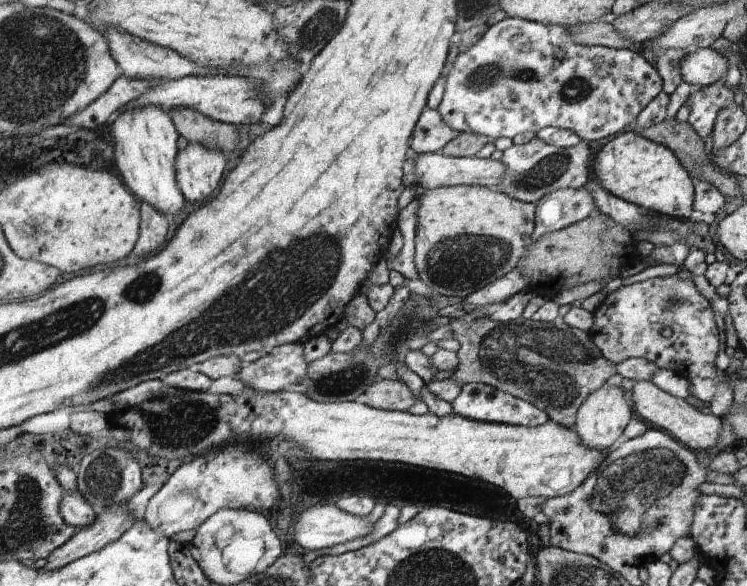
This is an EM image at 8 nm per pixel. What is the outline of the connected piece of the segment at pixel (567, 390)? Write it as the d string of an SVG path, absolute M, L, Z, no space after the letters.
M522 317L511 323L492 319L467 323L463 318L453 320L451 328L455 338L461 342L461 348L458 350L460 368L453 373L451 380L463 386L470 383L492 385L515 397L534 403L538 408L545 410L556 424L569 429L576 427L578 411L584 404L584 399L600 390L605 382L617 373L617 364L604 358L601 350L591 339L592 336L569 327L561 317L553 323L533 322Z

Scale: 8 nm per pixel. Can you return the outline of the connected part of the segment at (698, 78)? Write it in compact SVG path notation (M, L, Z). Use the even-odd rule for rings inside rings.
M709 47L689 50L688 56L682 61L684 82L701 85L701 88L724 80L726 71L725 59Z

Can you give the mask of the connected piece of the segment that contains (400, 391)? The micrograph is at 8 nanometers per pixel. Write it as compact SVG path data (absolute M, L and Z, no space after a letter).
M381 378L357 401L375 409L407 411L418 400L421 398L417 399L405 382L400 382L399 379L383 380Z

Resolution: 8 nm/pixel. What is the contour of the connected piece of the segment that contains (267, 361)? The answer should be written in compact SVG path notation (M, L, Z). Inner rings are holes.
M303 342L280 345L259 360L243 364L239 372L241 380L259 391L284 391L307 375L308 364L303 349Z

